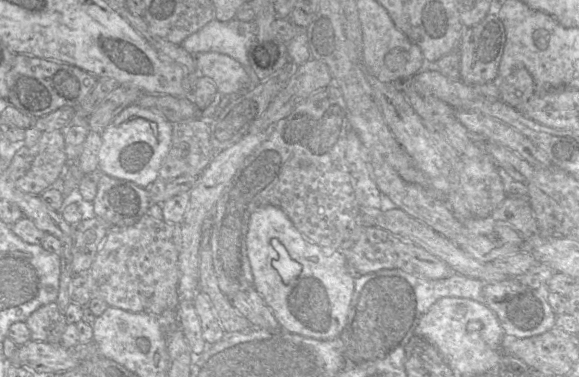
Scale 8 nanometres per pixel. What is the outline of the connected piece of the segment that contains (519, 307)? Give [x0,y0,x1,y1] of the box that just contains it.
[482,279,556,338]

